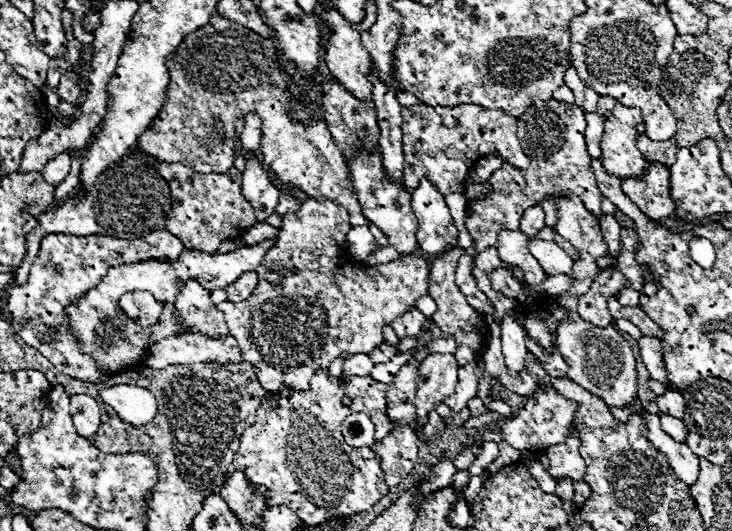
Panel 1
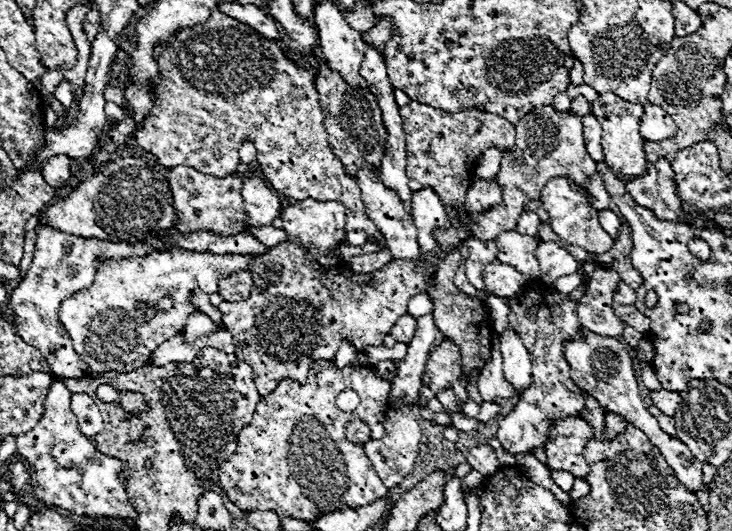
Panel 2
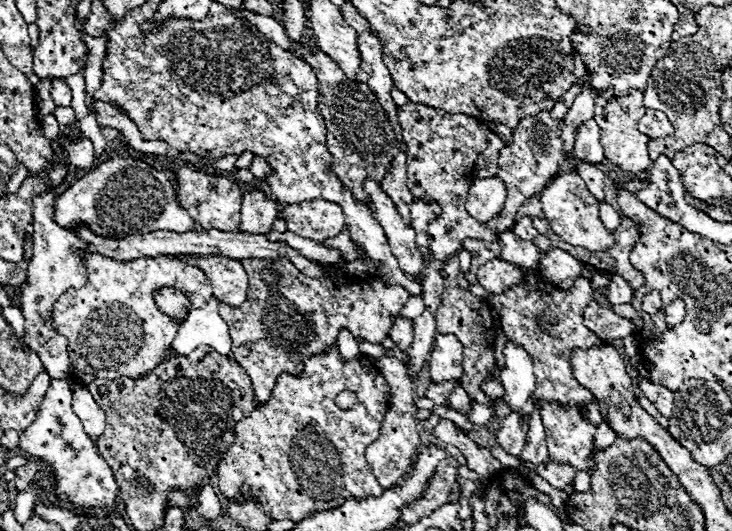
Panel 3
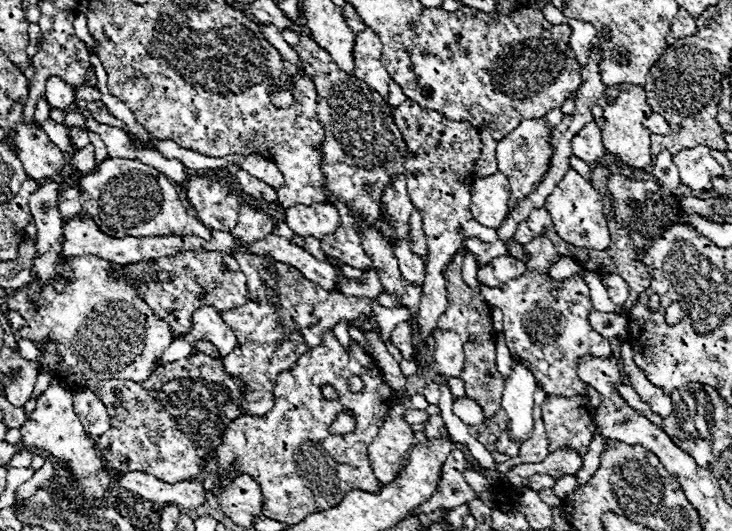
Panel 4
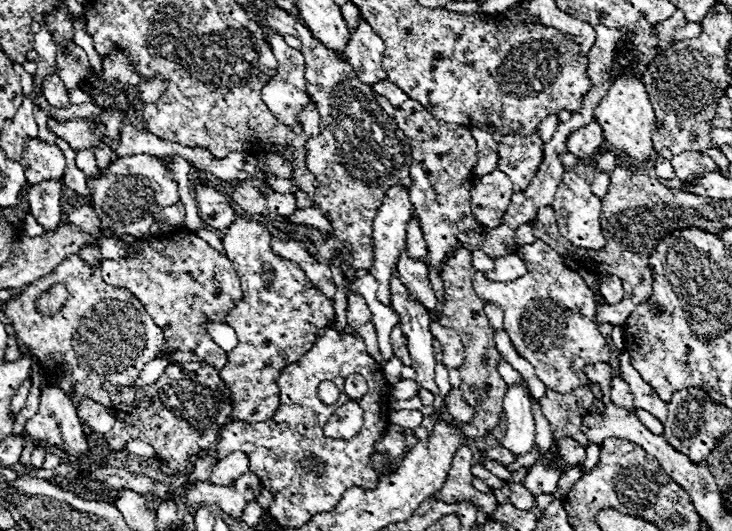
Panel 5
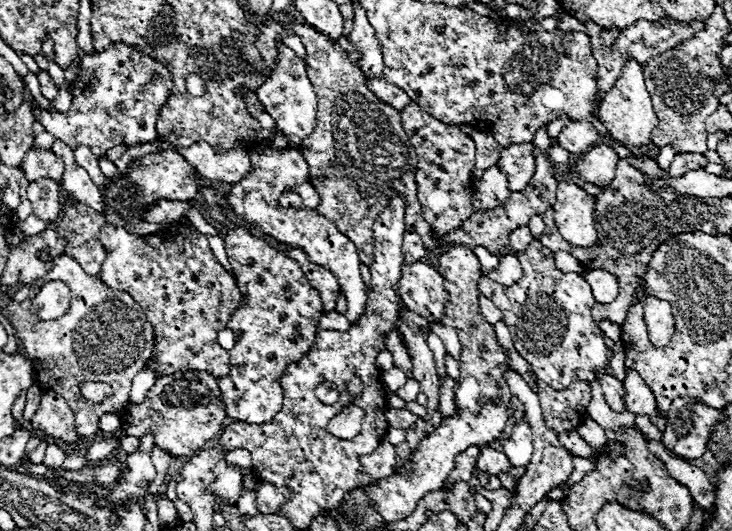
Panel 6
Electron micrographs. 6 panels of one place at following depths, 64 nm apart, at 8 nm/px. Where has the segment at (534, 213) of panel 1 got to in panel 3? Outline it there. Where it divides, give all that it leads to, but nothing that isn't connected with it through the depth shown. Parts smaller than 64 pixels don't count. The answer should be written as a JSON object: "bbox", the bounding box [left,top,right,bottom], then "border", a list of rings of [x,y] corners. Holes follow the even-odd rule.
{"bbox":[512,216,538,240],"border":[[[530,216],[520,218],[520,220],[516,222],[516,226],[514,226],[512,232],[514,232],[516,236],[520,236],[522,240],[534,240],[534,236],[538,236],[536,228],[532,226],[532,218],[530,218]]]}

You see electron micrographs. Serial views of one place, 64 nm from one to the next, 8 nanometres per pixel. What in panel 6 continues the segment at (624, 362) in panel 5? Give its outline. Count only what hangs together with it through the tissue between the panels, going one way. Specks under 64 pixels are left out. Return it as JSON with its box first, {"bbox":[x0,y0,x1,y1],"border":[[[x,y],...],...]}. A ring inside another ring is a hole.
{"bbox":[624,370,666,430],"border":[[[628,370],[628,376],[624,380],[624,406],[626,406],[626,412],[632,412],[636,416],[646,414],[650,422],[658,426],[658,430],[666,428],[666,420],[656,414],[656,398],[652,390],[632,370]]]}

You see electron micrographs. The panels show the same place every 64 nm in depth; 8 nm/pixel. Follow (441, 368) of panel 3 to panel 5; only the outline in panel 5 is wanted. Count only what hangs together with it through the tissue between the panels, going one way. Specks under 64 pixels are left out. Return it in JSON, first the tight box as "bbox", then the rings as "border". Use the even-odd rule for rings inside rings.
{"bbox":[430,322,464,368],"border":[[[438,322],[430,324],[430,332],[436,340],[440,340],[442,344],[442,352],[444,352],[444,364],[448,368],[458,368],[464,362],[464,346],[460,342],[460,336],[456,334],[456,330],[452,328],[444,328]]]}

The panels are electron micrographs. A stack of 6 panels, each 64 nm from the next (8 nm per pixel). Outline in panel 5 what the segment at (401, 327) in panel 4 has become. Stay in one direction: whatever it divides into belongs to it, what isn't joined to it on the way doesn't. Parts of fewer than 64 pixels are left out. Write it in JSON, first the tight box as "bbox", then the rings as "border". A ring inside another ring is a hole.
{"bbox":[390,326,412,366],"border":[[[394,326],[394,328],[392,328],[390,340],[392,340],[394,356],[398,356],[404,366],[410,366],[410,364],[412,364],[412,358],[410,358],[410,354],[408,354],[408,344],[406,344],[406,338],[404,338],[400,326]]]}

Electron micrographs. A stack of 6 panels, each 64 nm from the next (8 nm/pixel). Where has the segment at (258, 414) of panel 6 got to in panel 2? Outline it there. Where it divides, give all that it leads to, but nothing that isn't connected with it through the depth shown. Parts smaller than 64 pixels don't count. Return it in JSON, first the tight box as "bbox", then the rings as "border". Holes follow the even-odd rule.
{"bbox":[218,172,426,398],"border":[[[254,172],[248,180],[244,180],[242,196],[244,196],[244,210],[248,212],[244,220],[246,228],[268,226],[280,214],[278,194],[264,184],[258,172]],[[308,198],[284,208],[282,220],[282,228],[290,236],[290,242],[272,247],[268,253],[257,257],[248,266],[248,270],[256,274],[250,298],[240,304],[226,304],[218,308],[226,330],[232,334],[236,358],[254,368],[256,390],[262,394],[262,398],[268,396],[282,378],[292,378],[304,384],[310,362],[334,358],[342,338],[348,338],[358,352],[362,352],[366,346],[380,346],[396,320],[406,314],[408,300],[416,294],[426,292],[424,270],[420,266],[414,268],[414,264],[406,260],[394,260],[378,272],[355,274],[344,266],[344,262],[328,256],[328,248],[334,248],[346,239],[342,204]]]}

